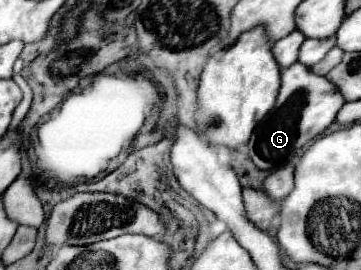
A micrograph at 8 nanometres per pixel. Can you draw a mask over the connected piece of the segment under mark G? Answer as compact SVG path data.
M296 62L282 70L282 88L276 98L270 114L258 124L252 144L250 156L254 164L262 170L276 170L286 166L300 150L304 150L316 136L320 136L334 120L340 108L344 106L344 98L334 82L326 76L314 74L308 66Z

